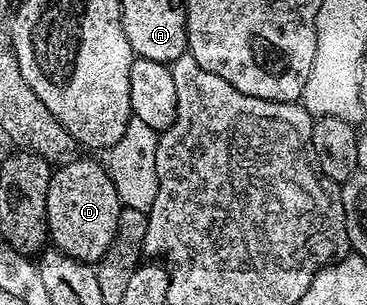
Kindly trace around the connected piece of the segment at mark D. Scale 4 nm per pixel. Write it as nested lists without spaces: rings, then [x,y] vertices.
[[[73,158],[57,167],[50,178],[50,190],[46,194],[46,214],[48,215],[48,234],[51,243],[59,251],[70,258],[95,265],[97,260],[110,250],[110,242],[114,242],[114,234],[118,230],[118,218],[122,205],[116,187],[108,169],[96,160],[79,160]]]

